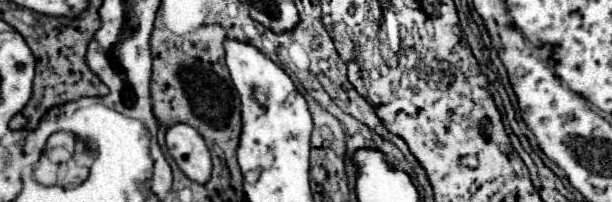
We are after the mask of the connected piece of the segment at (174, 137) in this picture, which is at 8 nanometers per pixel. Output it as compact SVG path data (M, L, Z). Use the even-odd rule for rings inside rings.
M184 123L172 125L166 133L166 147L188 179L202 185L210 181L212 175L210 151L200 133L196 133L196 129Z

